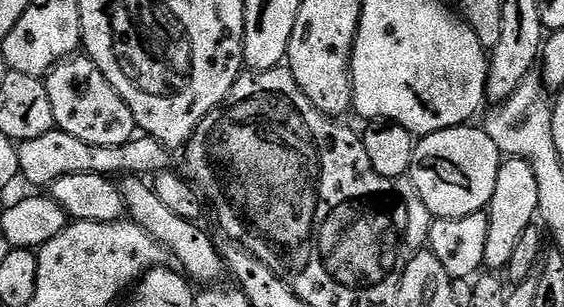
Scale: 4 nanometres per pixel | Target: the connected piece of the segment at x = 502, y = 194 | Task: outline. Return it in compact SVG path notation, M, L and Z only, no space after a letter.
M505 158L498 169L498 185L494 185L494 197L486 208L488 232L484 267L489 272L500 273L507 268L522 233L526 233L526 229L533 226L537 218L539 200L540 190L534 177L534 169L530 169L530 165L524 159Z

